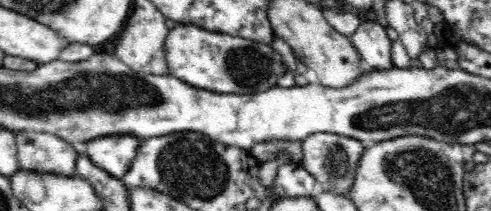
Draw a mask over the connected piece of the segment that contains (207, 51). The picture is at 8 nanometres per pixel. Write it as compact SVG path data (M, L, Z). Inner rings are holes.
M188 24L169 29L165 39L165 56L172 76L214 93L254 95L276 87L278 78L290 72L280 54L270 45Z

